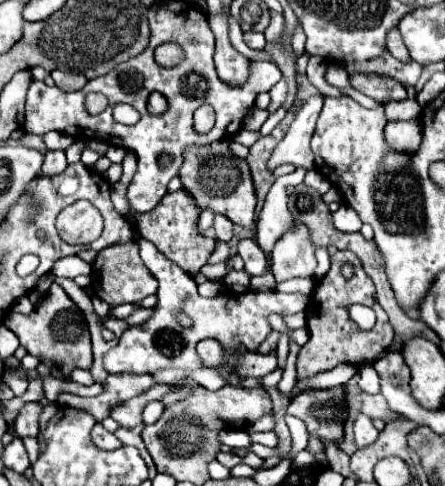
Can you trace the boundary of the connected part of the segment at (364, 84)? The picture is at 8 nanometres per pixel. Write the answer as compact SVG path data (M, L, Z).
M356 73L350 77L350 83L356 91L374 97L380 103L386 101L402 101L406 99L406 89L390 79L390 77L382 77L382 75L366 75L366 73Z

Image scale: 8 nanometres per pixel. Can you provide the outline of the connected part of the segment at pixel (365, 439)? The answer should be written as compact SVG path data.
M358 415L354 419L354 443L358 449L374 443L379 435L378 429L372 425L372 419L366 415Z

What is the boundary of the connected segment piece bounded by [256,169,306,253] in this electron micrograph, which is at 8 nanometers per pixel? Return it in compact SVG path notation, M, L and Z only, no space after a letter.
M296 169L290 175L278 177L274 181L274 185L270 187L270 191L266 195L266 201L264 201L264 207L260 211L258 223L256 223L256 227L258 227L256 241L262 247L262 251L270 253L274 249L278 237L282 237L282 233L286 233L286 229L294 229L292 215L286 207L286 201L288 201L286 187L288 185L294 187L294 185L302 183L304 173L306 173L304 169Z

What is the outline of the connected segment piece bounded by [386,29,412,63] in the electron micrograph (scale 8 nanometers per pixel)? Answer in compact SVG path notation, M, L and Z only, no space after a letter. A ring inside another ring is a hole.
M392 29L392 31L388 33L386 45L388 45L388 51L390 51L398 61L402 61L402 63L410 63L410 61L412 61L412 57L410 57L410 53L408 53L408 49L406 49L406 45L404 45L402 35L400 35L398 29Z

